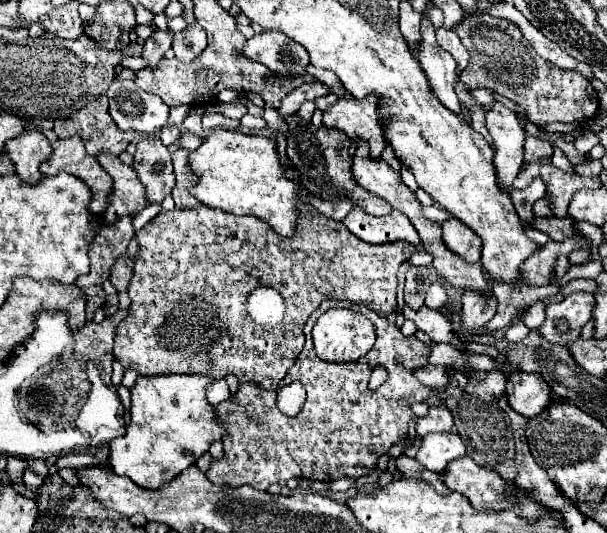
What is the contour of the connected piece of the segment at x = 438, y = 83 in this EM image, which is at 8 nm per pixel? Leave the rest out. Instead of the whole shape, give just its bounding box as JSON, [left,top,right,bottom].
[418,18,464,118]

